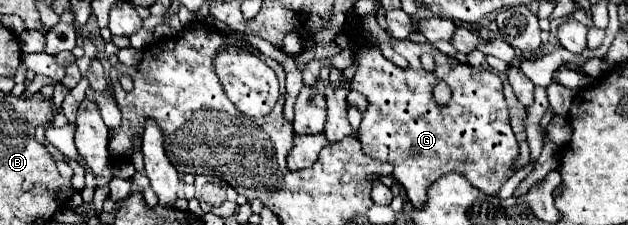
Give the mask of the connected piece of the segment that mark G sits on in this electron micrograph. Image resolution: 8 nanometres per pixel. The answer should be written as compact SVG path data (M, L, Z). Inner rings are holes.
M391 39L391 45L397 53L401 53L409 67L401 69L393 65L389 59L381 55L379 47L369 47L359 57L357 73L351 81L351 89L363 93L367 97L367 116L363 116L359 126L357 139L361 141L361 149L365 155L379 159L379 161L391 161L395 165L393 177L405 187L405 193L413 207L423 207L427 199L427 189L431 183L435 183L439 177L447 173L461 173L465 179L481 189L487 195L497 195L501 185L515 173L513 161L517 159L519 145L515 141L515 135L509 125L509 113L507 103L503 97L503 83L493 71L481 71L471 65L459 63L455 57L447 57L441 51L437 51L433 45L423 43L411 43L411 41L399 41ZM431 53L435 61L435 69L429 73L421 65L421 55ZM439 81L445 81L451 87L451 99L445 105L439 105L433 99L433 89Z

